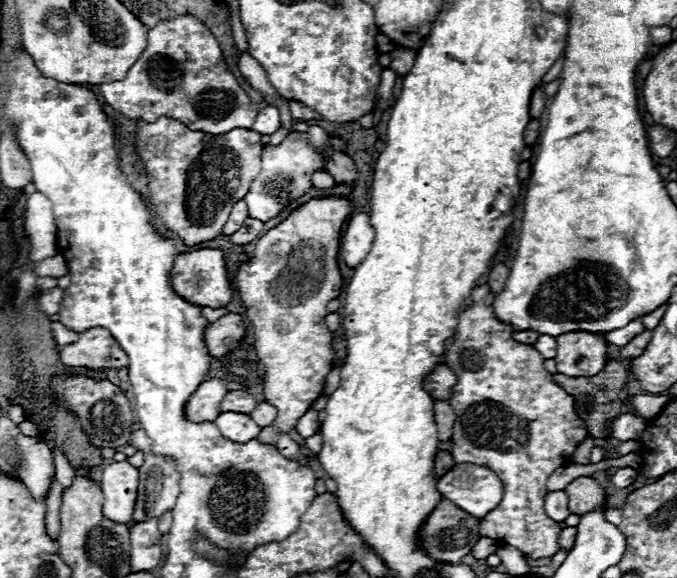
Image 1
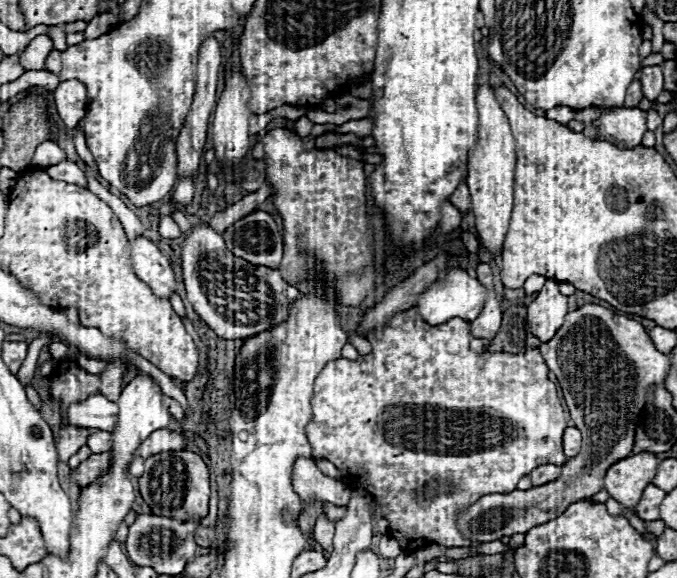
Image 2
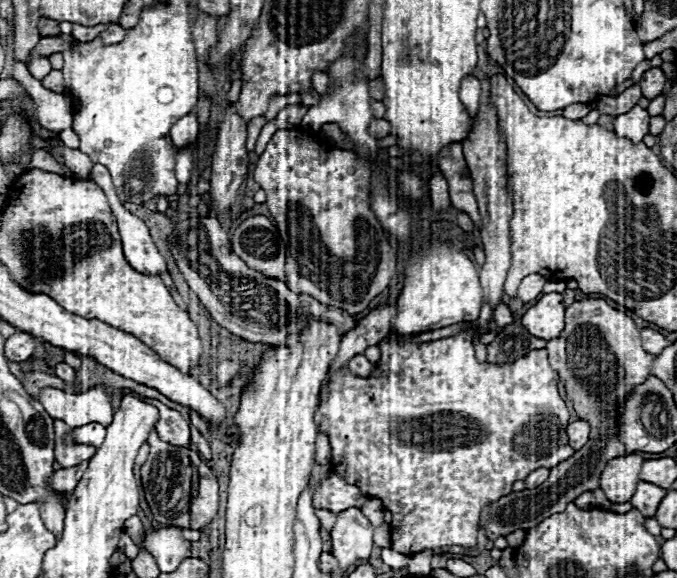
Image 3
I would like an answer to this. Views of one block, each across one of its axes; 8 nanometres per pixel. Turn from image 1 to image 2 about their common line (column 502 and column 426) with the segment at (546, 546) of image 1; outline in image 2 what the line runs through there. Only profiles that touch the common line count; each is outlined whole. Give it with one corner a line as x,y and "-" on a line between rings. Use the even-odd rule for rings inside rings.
406,310
406,312
396,314
388,328
384,328
382,332
370,332
366,338
372,344
372,352
368,356
360,356
354,362
346,360
346,358
338,358
334,362
328,362
326,368
318,374
316,384
314,384
314,396
312,396
312,420
306,426
306,434
312,444
314,460
326,458
326,460
334,462
342,474
342,482
346,482
348,486
354,486
354,488
366,488
374,498
386,498
386,506
382,506
382,516
388,518
388,522
390,522
388,536
392,536
402,546
402,550
410,552
424,544
470,546
472,542
468,542
468,538
464,538
464,534
460,534
460,528
456,526
456,518
472,502
476,502
478,498
482,498
486,494
508,494
508,492
516,490
518,480
542,464
558,464
560,466
566,462
564,450
562,450
562,434
566,428
566,416
564,416
564,408
558,400
556,384
552,384
548,380
548,366
538,348
528,350
526,354
506,354
506,352
476,354
470,350
470,340
472,340
470,322
466,322
462,318
452,318
446,324
430,326
418,316
418,310
-
434,480
446,482
446,492
440,496
416,500
416,490

